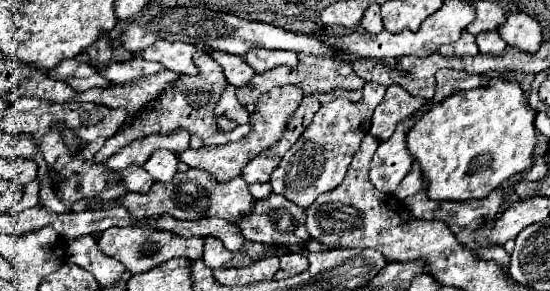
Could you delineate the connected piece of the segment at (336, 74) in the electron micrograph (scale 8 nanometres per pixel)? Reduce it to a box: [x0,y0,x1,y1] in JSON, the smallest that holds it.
[236,54,366,112]

